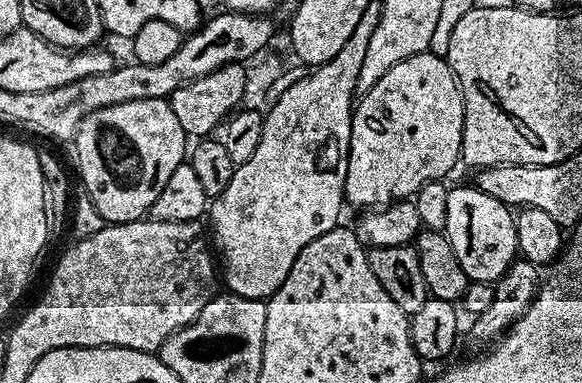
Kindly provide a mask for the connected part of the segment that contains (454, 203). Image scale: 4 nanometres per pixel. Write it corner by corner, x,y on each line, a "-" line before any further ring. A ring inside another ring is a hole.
475,187
450,188
447,195
447,223
443,233
448,237
455,259
459,261
470,282
498,281
519,257
514,216
510,206
499,203
499,199
491,199
491,195

